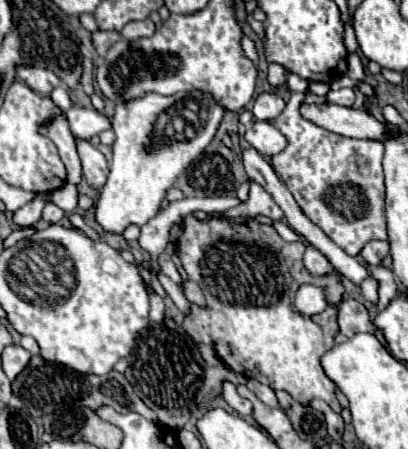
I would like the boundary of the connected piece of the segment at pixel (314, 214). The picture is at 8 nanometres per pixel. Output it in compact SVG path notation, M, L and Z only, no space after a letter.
M290 73L288 82L291 97L285 110L275 118L275 126L287 138L287 148L271 158L271 166L313 224L317 224L349 256L359 256L369 240L387 240L385 184L381 168L383 144L337 136L305 120L299 106L308 81Z

